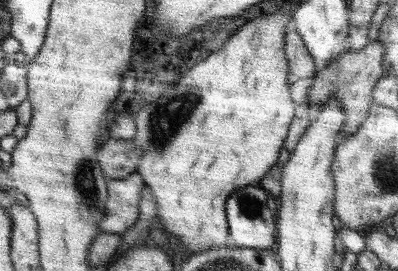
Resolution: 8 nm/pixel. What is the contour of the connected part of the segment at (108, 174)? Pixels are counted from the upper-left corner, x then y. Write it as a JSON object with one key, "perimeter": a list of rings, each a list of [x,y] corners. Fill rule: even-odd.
{"perimeter":[[[106,139],[97,160],[107,180],[121,180],[136,172],[143,151],[132,140]]]}

